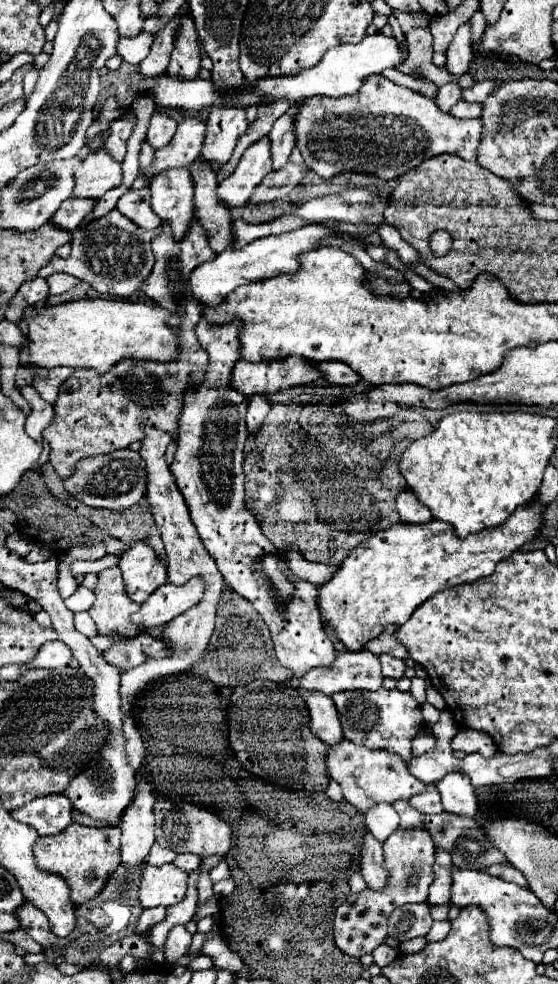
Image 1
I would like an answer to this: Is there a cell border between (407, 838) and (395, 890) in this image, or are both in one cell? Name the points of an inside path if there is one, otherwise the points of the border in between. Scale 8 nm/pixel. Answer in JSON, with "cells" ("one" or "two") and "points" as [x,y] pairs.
{"cells":"one","points":[[398,869]]}

